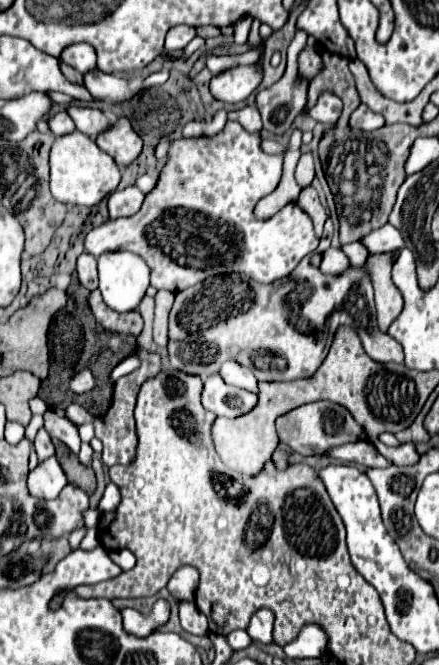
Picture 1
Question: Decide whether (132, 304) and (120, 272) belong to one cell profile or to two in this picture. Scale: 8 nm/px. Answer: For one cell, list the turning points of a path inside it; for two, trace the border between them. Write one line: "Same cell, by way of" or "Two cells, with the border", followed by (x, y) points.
Same cell, by way of (120, 288)

